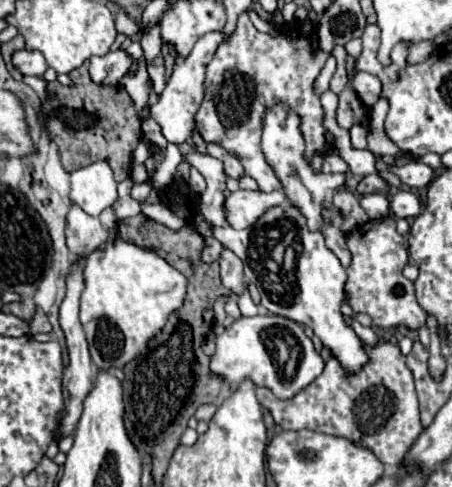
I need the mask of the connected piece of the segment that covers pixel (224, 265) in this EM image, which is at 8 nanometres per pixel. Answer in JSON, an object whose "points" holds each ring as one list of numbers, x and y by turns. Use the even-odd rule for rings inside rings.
{"points":[[222,251,220,259,220,279,226,289,230,289,234,295,242,295,244,291,244,273,242,273,242,261,230,251]]}

